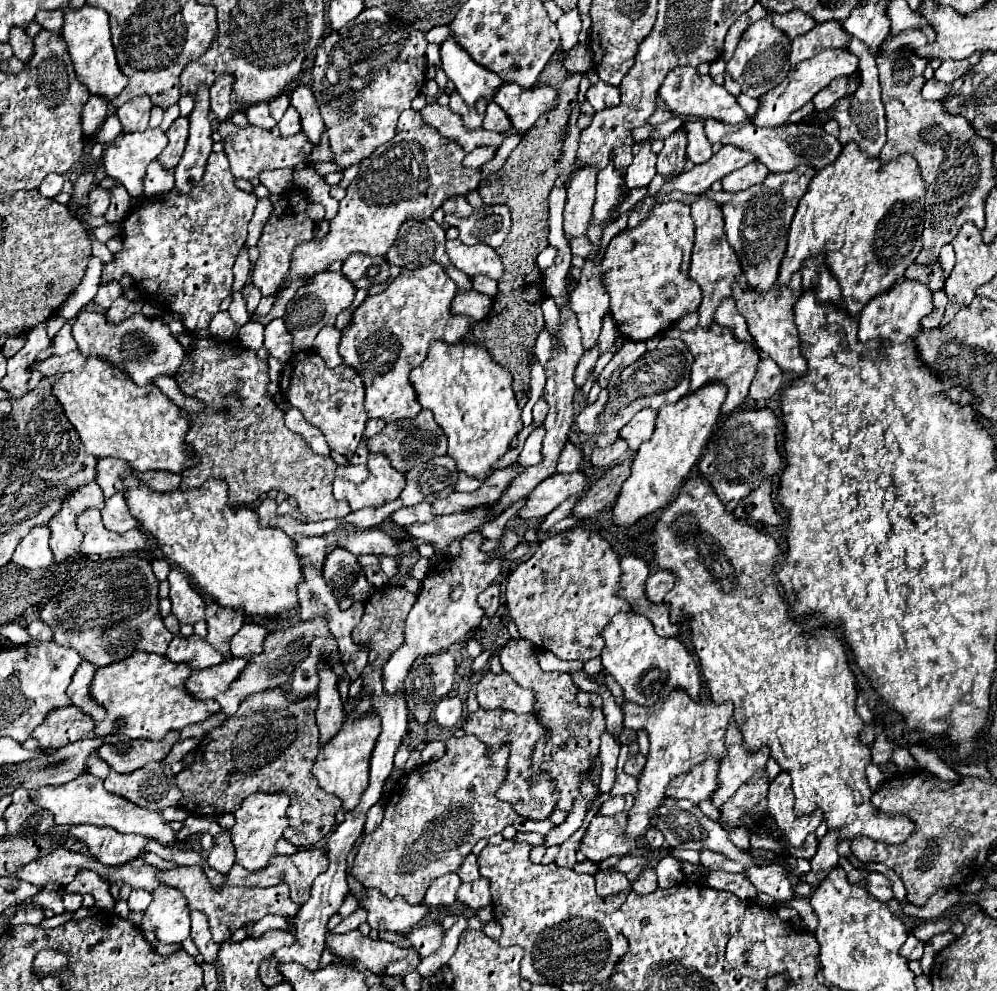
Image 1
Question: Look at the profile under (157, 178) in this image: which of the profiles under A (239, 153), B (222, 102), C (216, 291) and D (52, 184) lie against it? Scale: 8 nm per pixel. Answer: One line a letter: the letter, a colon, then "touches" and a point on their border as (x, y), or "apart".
A: apart
B: apart
C: touches (158, 194)
D: apart

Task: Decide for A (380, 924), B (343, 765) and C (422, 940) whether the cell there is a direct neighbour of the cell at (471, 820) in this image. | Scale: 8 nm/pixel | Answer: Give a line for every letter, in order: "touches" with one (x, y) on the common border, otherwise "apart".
A: touches (393, 898)
B: apart
C: apart

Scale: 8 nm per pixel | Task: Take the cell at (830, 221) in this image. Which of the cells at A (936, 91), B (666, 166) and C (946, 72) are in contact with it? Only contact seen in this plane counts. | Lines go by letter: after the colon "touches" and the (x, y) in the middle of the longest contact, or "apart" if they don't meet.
A: apart
B: apart
C: apart

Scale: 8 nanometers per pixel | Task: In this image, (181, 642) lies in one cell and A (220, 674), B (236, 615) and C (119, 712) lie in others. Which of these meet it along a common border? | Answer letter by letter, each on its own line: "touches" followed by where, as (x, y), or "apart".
A: touches (209, 666)
B: touches (215, 648)
C: touches (177, 662)

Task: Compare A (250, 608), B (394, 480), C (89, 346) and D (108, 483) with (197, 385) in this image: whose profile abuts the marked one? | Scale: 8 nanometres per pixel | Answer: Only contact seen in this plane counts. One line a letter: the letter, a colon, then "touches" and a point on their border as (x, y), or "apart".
A: touches (228, 490)
B: touches (350, 481)
C: touches (183, 355)
D: apart

